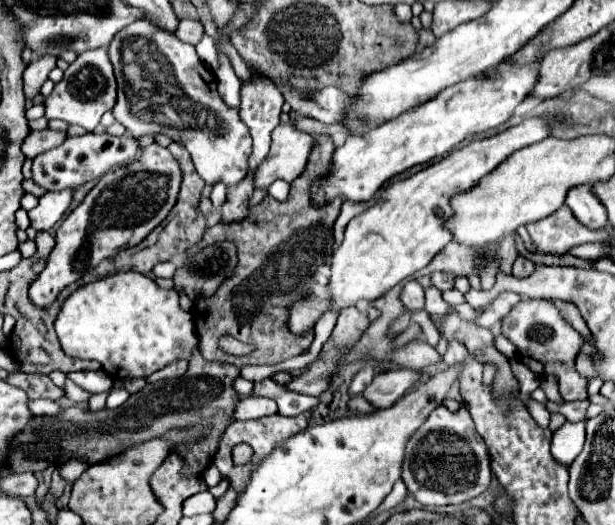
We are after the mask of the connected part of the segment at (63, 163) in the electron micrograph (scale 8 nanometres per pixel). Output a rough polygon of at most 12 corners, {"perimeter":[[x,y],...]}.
{"perimeter":[[89,132],[33,158],[45,190],[77,188],[135,160],[139,140]]}

